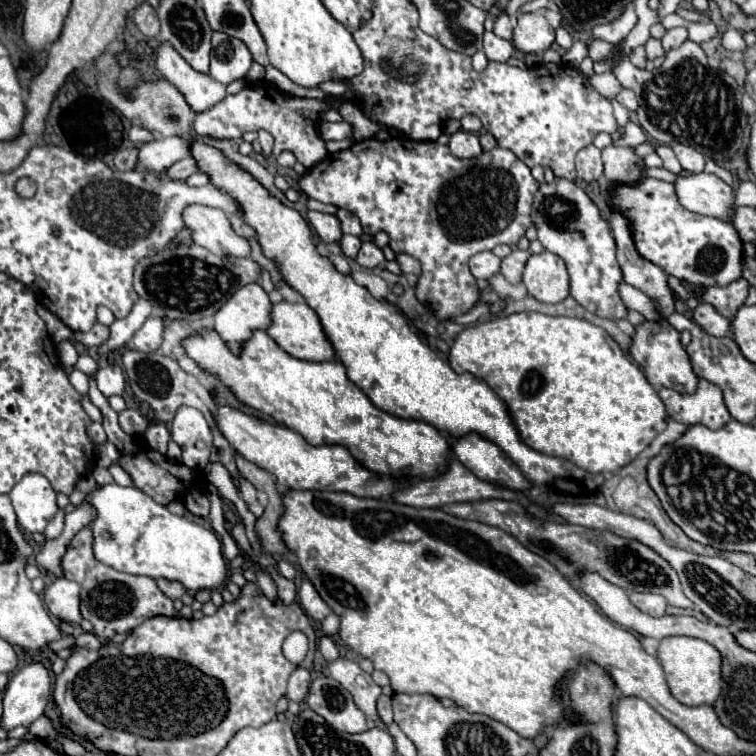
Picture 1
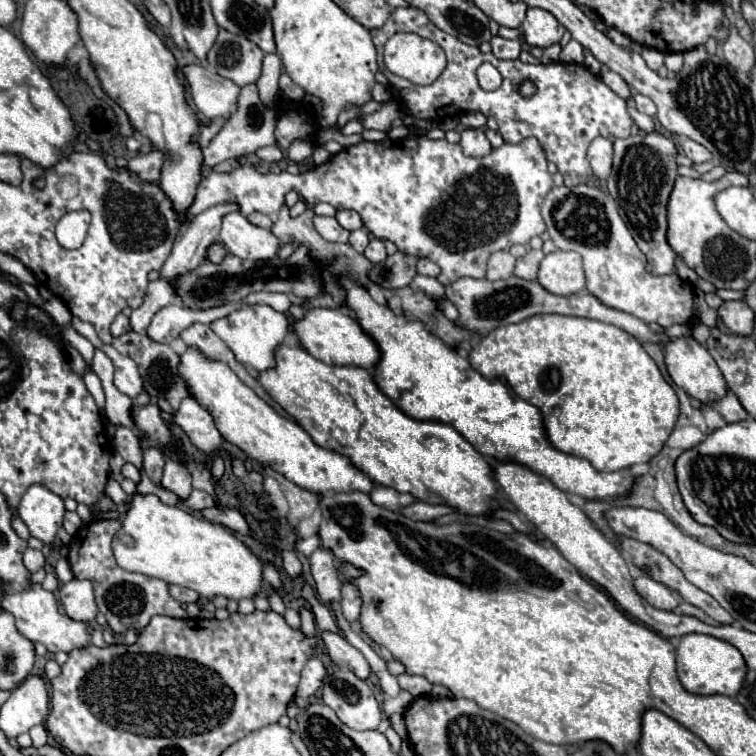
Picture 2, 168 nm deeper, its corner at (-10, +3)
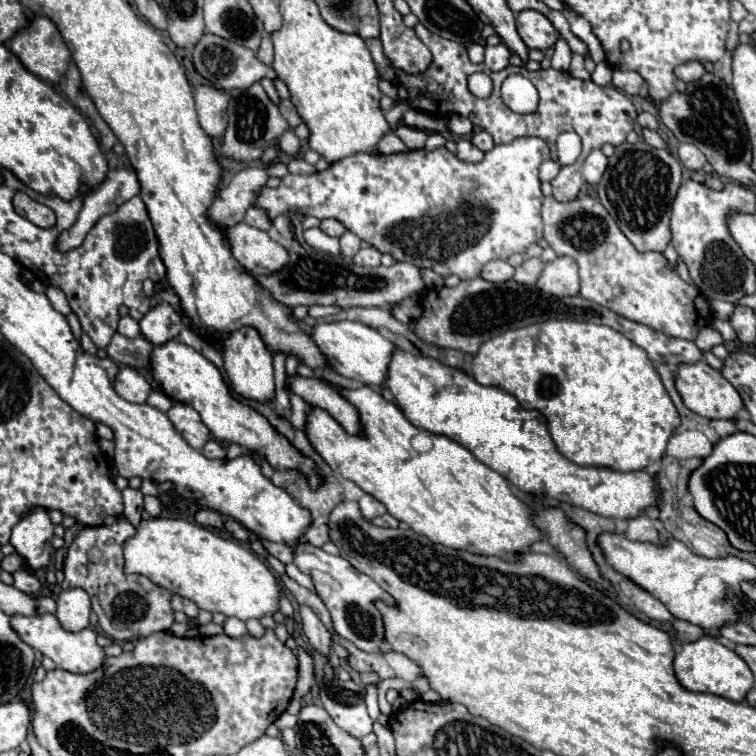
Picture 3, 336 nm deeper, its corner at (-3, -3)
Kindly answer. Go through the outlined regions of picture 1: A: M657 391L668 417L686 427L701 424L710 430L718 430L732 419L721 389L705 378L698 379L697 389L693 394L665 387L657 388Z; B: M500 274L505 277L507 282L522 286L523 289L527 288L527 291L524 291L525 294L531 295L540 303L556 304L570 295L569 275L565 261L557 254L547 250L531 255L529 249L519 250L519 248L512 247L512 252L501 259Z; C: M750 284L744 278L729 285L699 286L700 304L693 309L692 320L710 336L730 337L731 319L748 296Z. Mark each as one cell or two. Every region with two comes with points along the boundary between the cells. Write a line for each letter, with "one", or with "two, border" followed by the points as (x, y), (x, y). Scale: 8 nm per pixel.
A: one
B: two, border (532, 255), (524, 263), (521, 274), (522, 285)
C: two, border (700, 301), (705, 301), (724, 317), (730, 319)

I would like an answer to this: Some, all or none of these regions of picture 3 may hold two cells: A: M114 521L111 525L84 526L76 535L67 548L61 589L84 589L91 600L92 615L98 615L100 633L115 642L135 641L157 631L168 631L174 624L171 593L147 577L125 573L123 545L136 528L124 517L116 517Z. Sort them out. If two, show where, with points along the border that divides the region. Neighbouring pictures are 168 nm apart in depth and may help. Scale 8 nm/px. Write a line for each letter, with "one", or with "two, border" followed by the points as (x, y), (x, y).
A: one

